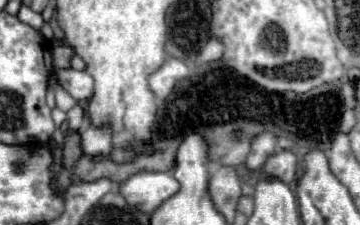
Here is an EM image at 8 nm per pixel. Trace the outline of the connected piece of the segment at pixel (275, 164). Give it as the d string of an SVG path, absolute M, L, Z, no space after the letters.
M289 150L277 152L269 158L269 164L265 164L263 172L273 172L273 176L285 180L285 184L293 184L297 172L297 158Z

